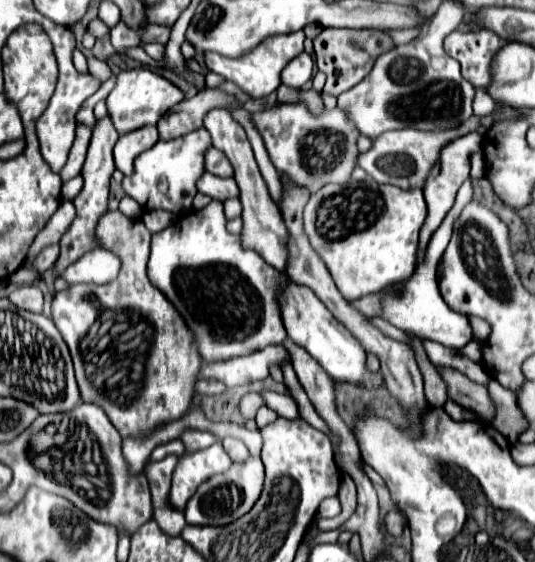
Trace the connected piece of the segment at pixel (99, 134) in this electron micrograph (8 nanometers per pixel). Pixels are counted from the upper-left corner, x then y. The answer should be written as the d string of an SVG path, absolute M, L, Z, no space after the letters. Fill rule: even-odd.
M103 118L103 120L97 120L97 126L93 130L93 136L91 136L91 144L89 144L89 150L87 150L87 160L83 164L83 170L81 170L81 176L83 176L83 188L81 192L75 196L73 204L75 204L75 220L71 222L71 226L67 228L67 232L61 236L61 256L59 260L55 262L53 266L53 274L55 278L61 278L63 270L67 266L71 266L75 260L79 260L85 252L91 252L95 248L99 248L99 240L97 240L97 224L99 224L99 218L103 214L107 214L107 206L109 206L109 180L111 180L111 174L115 172L115 164L113 164L113 146L117 142L119 134L115 130L115 126L111 124L111 118Z

